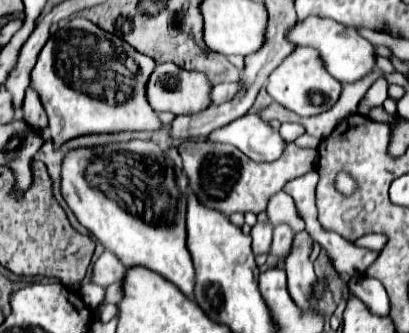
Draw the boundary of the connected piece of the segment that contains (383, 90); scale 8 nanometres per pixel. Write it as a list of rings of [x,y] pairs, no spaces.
[[[379,77],[371,87],[369,87],[369,91],[367,91],[367,95],[365,95],[365,99],[359,103],[359,113],[363,113],[363,115],[367,115],[367,111],[369,111],[369,107],[371,105],[383,105],[383,101],[387,99],[387,81],[383,79],[383,77]]]

